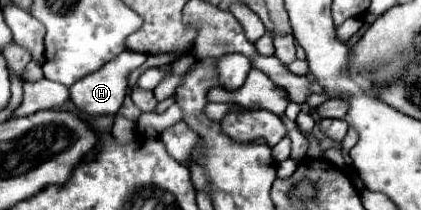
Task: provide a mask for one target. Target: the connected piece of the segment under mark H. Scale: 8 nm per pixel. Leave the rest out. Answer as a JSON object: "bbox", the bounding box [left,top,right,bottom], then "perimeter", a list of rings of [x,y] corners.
{"bbox":[70,51,146,115],"perimeter":[[[136,51],[120,53],[116,59],[106,63],[102,69],[98,69],[96,73],[86,75],[84,79],[76,81],[70,87],[72,103],[78,109],[86,111],[88,115],[114,115],[122,107],[122,101],[124,101],[124,97],[128,93],[128,77],[130,77],[130,73],[134,69],[138,69],[144,61],[146,61],[146,55],[142,55],[142,53],[136,53]]]}

